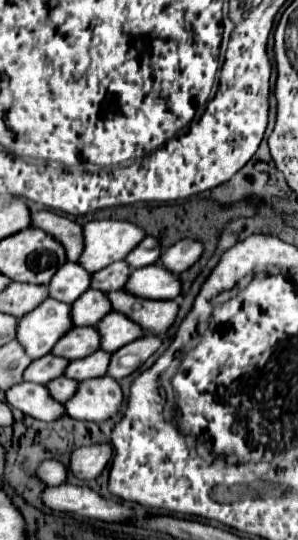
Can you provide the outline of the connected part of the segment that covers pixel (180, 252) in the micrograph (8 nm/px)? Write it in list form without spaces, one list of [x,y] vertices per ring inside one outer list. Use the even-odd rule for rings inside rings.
[[[183,239],[179,243],[175,243],[173,247],[169,247],[167,251],[163,251],[161,255],[161,263],[175,273],[183,273],[187,271],[195,261],[199,261],[203,253],[203,243],[199,239]]]

